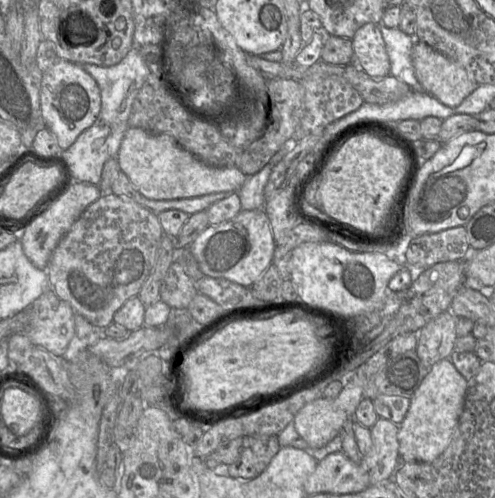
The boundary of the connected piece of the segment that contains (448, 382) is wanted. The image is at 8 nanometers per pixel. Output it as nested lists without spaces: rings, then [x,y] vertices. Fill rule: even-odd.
[[[449,359],[435,363],[411,396],[409,410],[399,425],[399,456],[403,462],[433,462],[451,443],[464,409],[469,382]]]

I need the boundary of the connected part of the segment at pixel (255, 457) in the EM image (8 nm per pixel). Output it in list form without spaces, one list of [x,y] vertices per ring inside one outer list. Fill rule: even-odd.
[[[244,436],[238,459],[228,465],[232,478],[254,479],[280,450],[277,436]]]

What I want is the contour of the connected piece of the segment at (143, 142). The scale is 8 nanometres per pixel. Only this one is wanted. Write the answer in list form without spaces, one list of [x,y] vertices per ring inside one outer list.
[[[129,127],[124,134],[117,161],[120,170],[144,197],[151,200],[173,200],[204,196],[218,192],[237,192],[246,180],[239,169],[214,167],[203,163],[182,148],[169,134],[152,134]]]

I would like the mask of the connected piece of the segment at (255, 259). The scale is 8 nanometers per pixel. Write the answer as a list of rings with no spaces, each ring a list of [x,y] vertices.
[[[263,209],[241,210],[229,221],[207,226],[188,248],[205,275],[250,288],[272,264],[275,241]]]

